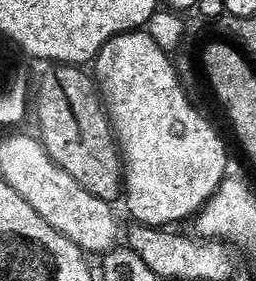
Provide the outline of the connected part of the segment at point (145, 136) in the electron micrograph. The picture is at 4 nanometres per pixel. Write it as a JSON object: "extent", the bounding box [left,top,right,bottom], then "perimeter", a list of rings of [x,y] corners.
{"extent":[95,31,229,229],"perimeter":[[[138,31],[136,33],[124,33],[118,37],[112,37],[101,52],[95,58],[95,66],[97,65],[97,77],[95,73],[95,84],[99,90],[100,96],[103,98],[105,111],[109,119],[109,124],[113,126],[113,135],[117,142],[117,148],[121,154],[123,162],[123,201],[129,204],[129,213],[134,218],[136,224],[141,226],[149,226],[153,229],[162,229],[166,227],[175,227],[180,221],[196,218],[197,214],[205,208],[205,205],[211,198],[216,195],[218,187],[222,181],[226,180],[229,169],[229,153],[225,150],[225,145],[221,142],[221,137],[193,110],[191,102],[185,98],[185,93],[181,90],[181,81],[177,78],[177,73],[173,70],[170,54],[164,53],[159,47],[159,43],[155,43],[155,39],[148,31]]]}

